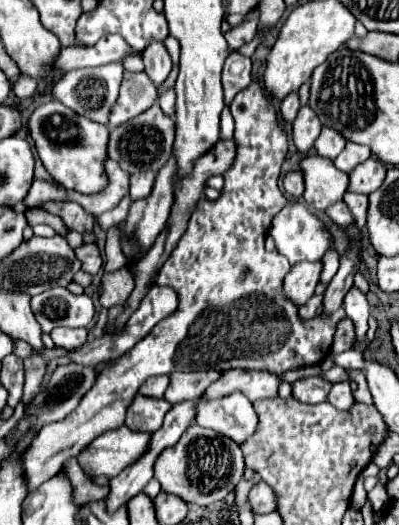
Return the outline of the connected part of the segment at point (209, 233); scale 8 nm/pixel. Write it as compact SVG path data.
M251 83L247 89L239 91L229 105L235 119L235 141L237 141L237 157L229 171L225 171L225 187L217 201L201 199L197 211L193 211L189 219L189 227L185 235L179 239L171 257L159 271L159 285L167 285L179 293L179 307L173 315L165 317L157 323L151 333L141 339L131 351L123 357L111 361L97 377L97 383L89 389L83 401L77 405L73 413L69 413L63 421L45 425L27 451L21 455L21 465L25 471L25 485L29 493L35 491L41 483L51 479L63 469L63 463L71 457L77 457L85 445L89 445L95 437L105 431L117 429L125 421L125 411L133 401L141 383L145 383L153 375L171 375L175 371L227 371L235 367L245 369L269 369L277 373L285 373L291 369L321 365L333 343L333 335L337 331L337 323L345 319L345 309L337 309L333 313L321 313L313 319L301 319L299 307L285 295L283 279L289 273L289 261L277 251L265 251L265 237L271 227L271 219L277 211L287 205L287 197L279 191L279 173L287 153L287 135L285 127L279 121L269 95L265 95L259 83Z

